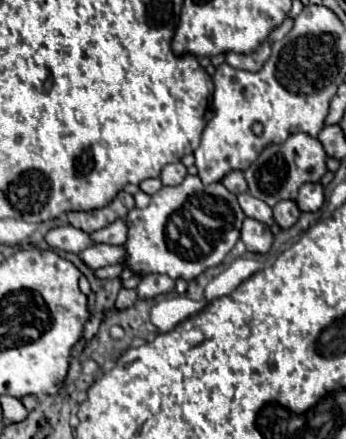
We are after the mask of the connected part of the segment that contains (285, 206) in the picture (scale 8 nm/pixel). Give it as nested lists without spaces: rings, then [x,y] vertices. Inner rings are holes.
[[[281,200],[275,208],[273,208],[273,216],[275,216],[275,222],[279,224],[281,230],[287,230],[291,228],[297,218],[299,218],[301,210],[297,208],[297,204],[293,200]]]

